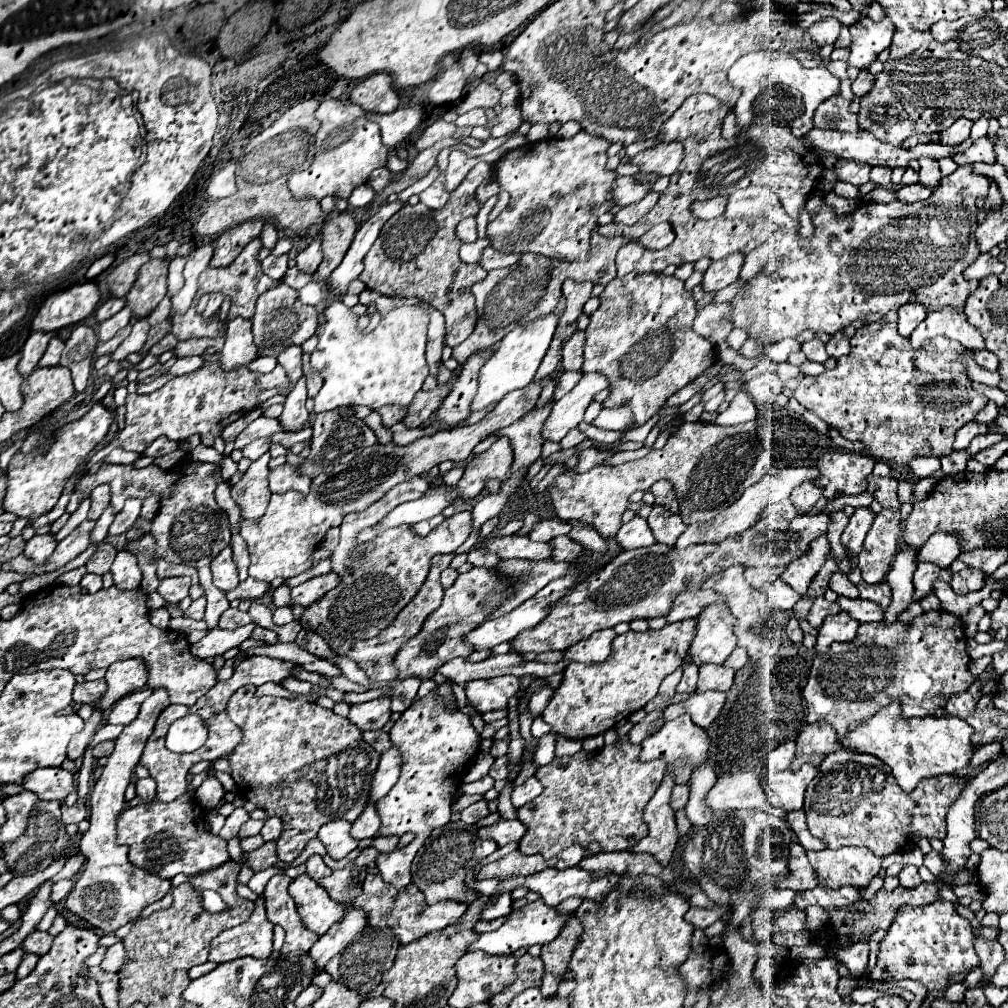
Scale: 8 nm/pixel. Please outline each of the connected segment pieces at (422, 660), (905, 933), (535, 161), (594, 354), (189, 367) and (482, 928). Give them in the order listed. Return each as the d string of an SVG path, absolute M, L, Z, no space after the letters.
M474 567L468 573L460 573L456 583L444 593L442 605L426 617L422 629L418 631L418 637L412 637L406 641L400 651L394 657L394 667L398 669L396 679L406 677L418 677L418 679L432 679L436 675L436 669L448 663L456 657L470 657L474 653L474 647L464 643L464 637L480 627L494 609L502 605L506 597L510 597L514 583L508 581L498 573L496 567Z
M936 901L936 905L926 905L926 907L900 907L890 929L886 931L886 937L880 941L880 951L878 951L878 963L870 973L872 981L888 981L898 982L902 979L914 979L920 981L922 985L926 985L926 989L944 989L948 987L948 981L954 973L964 971L964 969L972 969L974 965L980 963L976 951L974 951L974 943L972 943L972 927L970 921L960 917L954 909L954 905L950 901Z
M580 131L578 135L574 135L572 139L546 139L546 141L538 141L538 143L528 143L520 149L514 149L510 151L508 155L504 155L498 165L496 165L496 181L500 185L502 191L508 191L510 193L510 215L500 215L496 221L488 223L488 231L486 235L492 239L492 245L494 249L502 251L502 253L536 253L536 255L544 255L544 257L552 257L552 259L558 259L558 261L584 261L588 259L588 253L590 253L590 235L592 231L598 227L598 217L602 213L608 213L616 203L612 201L612 191L614 191L614 181L618 177L616 171L610 171L606 169L606 161L608 161L608 151L610 143L604 139L604 137L594 137L586 131Z
M628 273L622 279L616 277L610 281L600 295L600 307L590 317L582 365L582 371L598 371L608 377L612 393L604 401L604 407L630 407L634 423L640 427L666 405L670 395L700 377L714 363L714 349L710 341L692 331L694 317L696 301L692 299L692 293L684 289L684 281L676 279L674 275L666 277L658 273Z
M184 357L184 359L176 359L176 363L172 365L172 369L168 373L170 375L186 375L186 373L200 369L202 365L204 365L202 357Z
M500 917L500 919L494 919L494 921L478 921L474 925L474 931L476 933L486 933L486 931L496 931L502 923L506 921L506 917Z

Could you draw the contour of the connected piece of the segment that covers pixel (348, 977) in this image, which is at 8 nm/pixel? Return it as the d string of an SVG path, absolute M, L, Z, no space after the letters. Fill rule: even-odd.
M366 927L362 933L358 933L358 937L354 937L354 941L346 950L328 962L325 971L334 981L356 989L358 993L362 993L362 997L368 997L370 991L382 981L382 975L390 969L398 947L400 947L400 941L390 927L380 927L380 929Z

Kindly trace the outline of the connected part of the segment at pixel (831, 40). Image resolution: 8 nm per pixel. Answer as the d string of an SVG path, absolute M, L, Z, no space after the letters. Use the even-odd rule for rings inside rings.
M826 17L826 19L820 19L816 21L814 25L808 27L808 33L812 35L814 43L818 47L822 45L834 45L838 35L840 35L840 21L836 17Z

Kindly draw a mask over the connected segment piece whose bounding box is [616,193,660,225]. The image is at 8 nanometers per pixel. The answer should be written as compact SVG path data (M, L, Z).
M650 193L650 195L644 197L642 201L624 207L622 211L616 213L616 221L618 221L618 223L624 223L624 225L634 225L636 221L640 221L640 219L656 205L658 197L660 197L660 193Z

